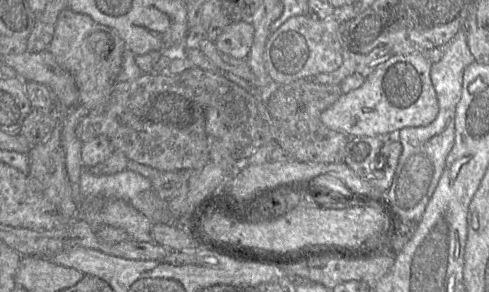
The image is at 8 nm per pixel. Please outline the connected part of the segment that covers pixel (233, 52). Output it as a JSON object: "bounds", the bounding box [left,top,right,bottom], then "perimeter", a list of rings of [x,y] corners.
{"bounds":[215,21,254,59],"perimeter":[[[241,21],[229,25],[215,39],[216,47],[235,59],[247,59],[254,39],[251,21]]]}

